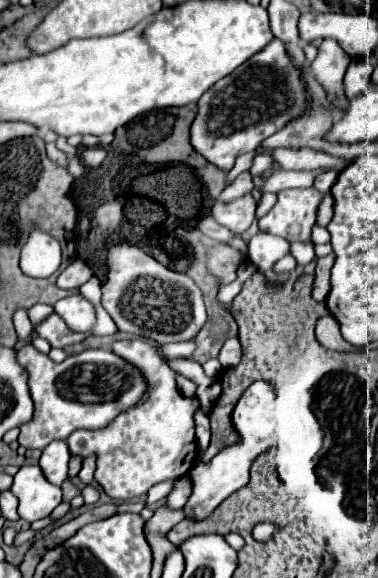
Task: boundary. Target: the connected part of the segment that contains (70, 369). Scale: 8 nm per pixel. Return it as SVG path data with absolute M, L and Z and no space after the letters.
M27 344L23 348L17 348L17 360L29 376L29 380L27 380L29 382L29 392L31 392L31 398L35 402L33 418L27 424L21 426L21 434L17 438L17 442L25 448L43 450L51 440L65 440L71 432L81 430L81 428L101 430L101 428L109 426L121 412L135 406L147 390L147 380L145 380L145 376L141 374L139 368L135 368L131 362L119 358L111 350L103 350L103 348L85 350L81 354L67 356L63 362L57 364L57 362L49 360L49 356L41 354L31 344Z

